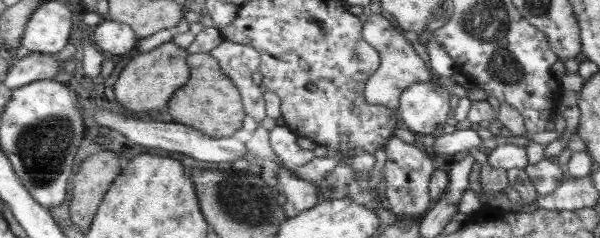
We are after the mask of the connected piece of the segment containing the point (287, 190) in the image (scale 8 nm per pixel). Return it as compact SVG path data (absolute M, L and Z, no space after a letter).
M286 167L274 169L278 174L275 185L285 199L283 207L288 217L296 216L321 201L319 188L315 184L297 178Z

